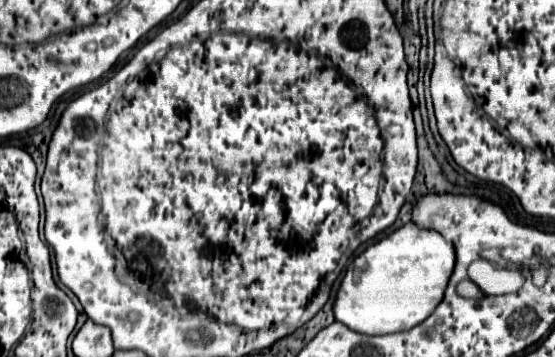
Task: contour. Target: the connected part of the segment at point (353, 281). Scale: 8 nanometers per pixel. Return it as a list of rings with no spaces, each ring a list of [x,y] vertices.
[[[406,223],[352,261],[336,295],[336,321],[364,335],[408,331],[426,321],[442,301],[454,263],[456,253],[448,239],[434,229]]]

